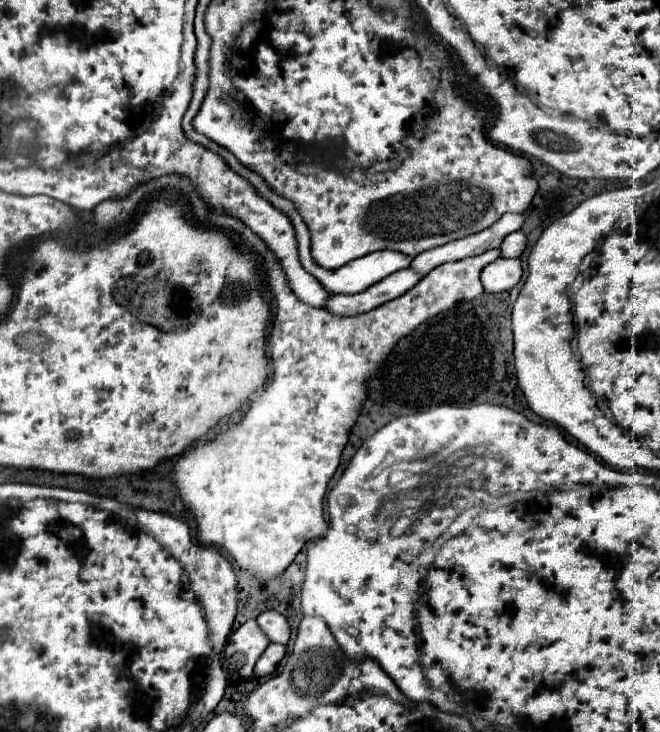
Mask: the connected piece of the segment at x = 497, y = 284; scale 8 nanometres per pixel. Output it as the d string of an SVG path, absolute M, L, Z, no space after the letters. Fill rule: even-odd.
M495 259L481 271L481 281L487 293L503 293L517 285L521 279L521 261L519 259Z

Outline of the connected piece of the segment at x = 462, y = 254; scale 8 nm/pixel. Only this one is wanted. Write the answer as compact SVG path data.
M513 213L503 215L499 223L491 225L491 229L479 231L479 233L475 233L471 237L451 241L447 245L441 245L441 247L429 249L427 253L417 255L411 261L411 269L415 269L421 277L425 277L431 269L435 269L435 267L439 267L443 263L459 261L459 259L473 257L473 255L479 255L479 253L485 253L489 249L499 247L503 237L513 233L513 231L519 231L521 225L523 225L523 215L513 215Z

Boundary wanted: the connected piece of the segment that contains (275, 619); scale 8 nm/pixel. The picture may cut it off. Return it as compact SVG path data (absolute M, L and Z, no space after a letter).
M265 611L265 613L261 613L257 617L257 623L259 623L261 631L269 637L271 643L283 643L283 645L287 645L291 629L289 629L287 619L281 613L277 613L277 611Z

